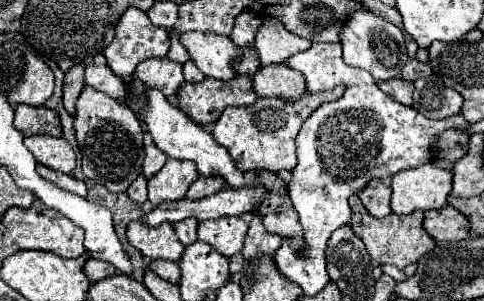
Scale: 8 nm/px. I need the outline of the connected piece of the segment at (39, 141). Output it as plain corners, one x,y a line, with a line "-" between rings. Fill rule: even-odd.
31,135
25,137
25,147
33,153
37,163
43,163
49,169
61,173
73,173
75,169
75,153
63,137
55,139
51,135

